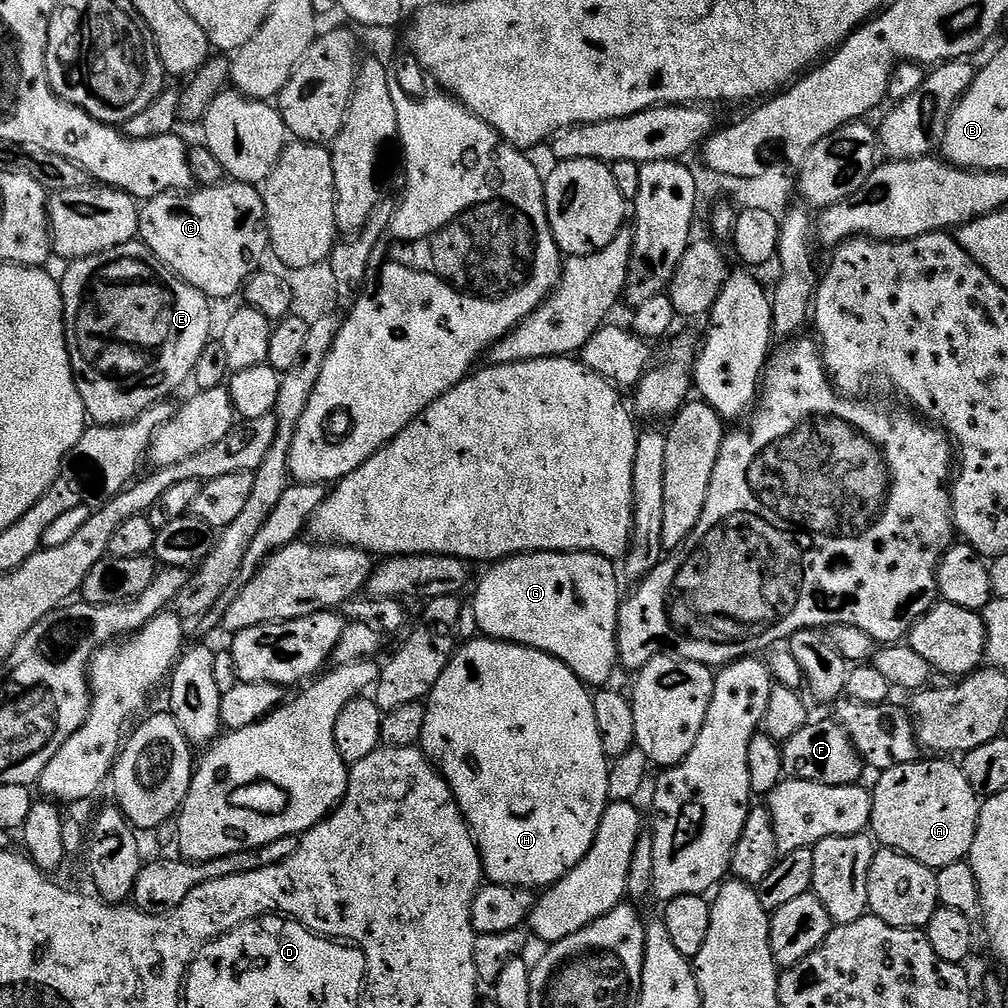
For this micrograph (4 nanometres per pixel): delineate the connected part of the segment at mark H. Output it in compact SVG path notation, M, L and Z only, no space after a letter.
M475 638L457 647L452 659L448 661L446 670L442 670L438 682L432 687L432 693L427 696L426 722L422 726L419 747L433 768L450 786L460 807L460 813L464 815L468 829L472 831L476 848L480 852L480 860L484 864L485 877L491 883L504 884L508 888L543 890L552 884L557 884L570 870L574 870L574 866L578 866L578 862L582 862L582 858L586 858L598 834L598 822L602 822L602 814L610 803L608 798L610 757L602 750L602 738L598 734L598 718L594 718L592 698L593 693L589 691L584 681L578 679L558 658L540 652L537 648L487 638Z

